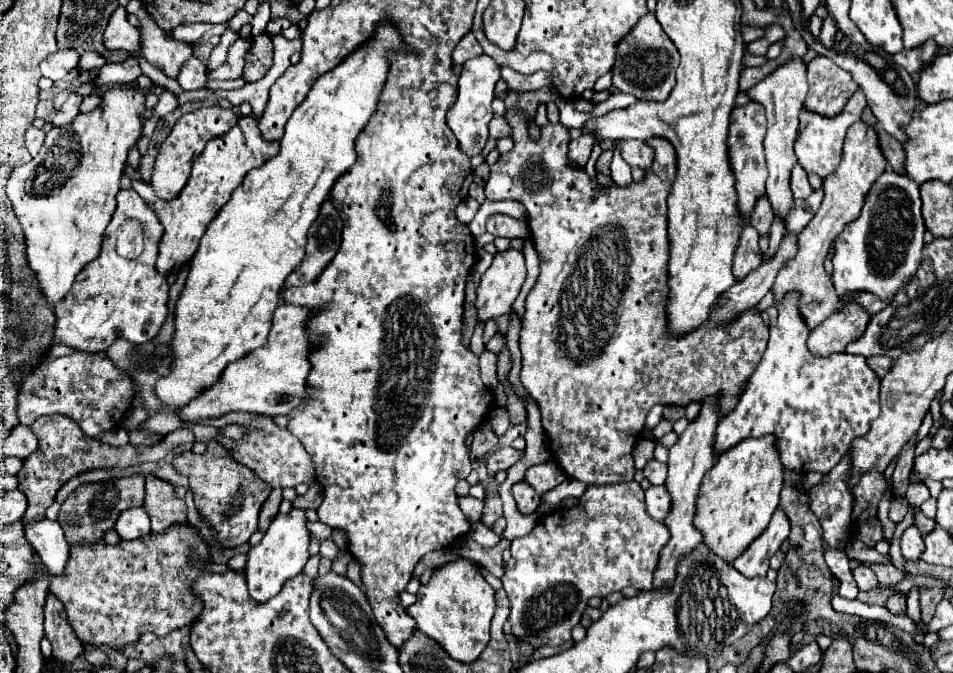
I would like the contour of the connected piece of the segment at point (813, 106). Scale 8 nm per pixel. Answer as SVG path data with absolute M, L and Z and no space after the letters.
M815 56L807 64L807 82L809 94L805 108L821 116L837 116L859 88L849 72L843 72L825 56Z

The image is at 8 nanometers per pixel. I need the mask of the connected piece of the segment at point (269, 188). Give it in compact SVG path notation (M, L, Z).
M383 22L383 24L379 24L375 36L373 36L367 44L363 44L361 48L357 48L357 50L355 50L351 56L347 56L337 68L333 68L333 70L327 72L323 78L319 78L319 80L313 84L313 88L311 88L311 92L307 94L307 98L305 98L305 100L297 106L297 110L291 114L291 118L289 118L289 122L287 122L287 126L285 126L285 136L283 136L281 142L279 142L279 146L281 146L279 154L273 156L271 160L267 160L261 168L251 170L251 172L245 176L243 184L233 192L231 200L219 210L217 218L209 224L207 232L205 232L203 238L201 238L201 244L199 244L197 252L195 252L193 258L189 260L187 282L185 282L185 288L181 290L179 300L177 300L177 304L175 304L175 332L173 332L173 338L171 338L171 342L169 342L169 346L171 346L171 368L169 368L169 374L163 376L161 380L157 380L157 384L155 384L155 396L159 398L159 402L163 402L163 406L169 406L169 408L183 408L189 400L197 398L201 392L205 392L207 388L211 388L211 386L219 380L219 376L221 376L221 372L227 368L227 364L231 364L231 362L235 362L235 360L247 356L249 352L253 352L253 350L259 348L259 346L265 346L267 334L269 334L269 330L271 330L273 310L279 306L279 290L281 290L285 278L287 278L295 268L299 268L299 264L303 262L303 248L305 248L305 244L307 244L307 228L313 224L315 216L319 214L319 208L321 208L323 200L329 198L331 184L335 184L335 180L337 180L347 168L351 168L351 164L355 164L355 148L353 148L355 136L361 132L363 124L367 124L367 118L371 118L371 112L375 112L375 104L377 104L377 100L379 100L379 92L383 90L383 84L385 84L385 80L387 80L387 52L391 52L391 50L401 50L401 48L403 48L403 42L401 42L399 32L391 26L391 22Z

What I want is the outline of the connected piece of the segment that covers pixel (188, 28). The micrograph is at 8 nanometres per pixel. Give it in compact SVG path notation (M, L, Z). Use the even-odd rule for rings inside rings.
M179 24L177 28L171 30L171 36L175 40L183 40L189 44L195 44L209 28L213 28L211 24Z

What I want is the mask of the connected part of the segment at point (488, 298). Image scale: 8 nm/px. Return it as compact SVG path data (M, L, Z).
M509 248L495 254L493 264L481 276L477 288L477 322L485 324L491 318L507 314L525 282L525 274L523 252Z

